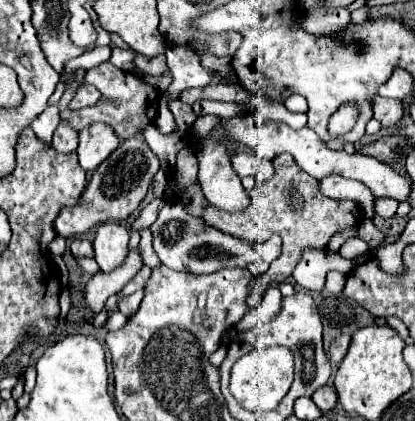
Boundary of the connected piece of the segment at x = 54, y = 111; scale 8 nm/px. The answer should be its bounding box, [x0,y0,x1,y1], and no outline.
[30,103,60,143]

